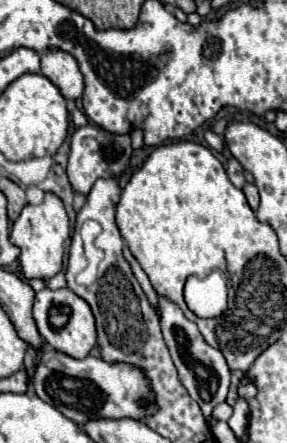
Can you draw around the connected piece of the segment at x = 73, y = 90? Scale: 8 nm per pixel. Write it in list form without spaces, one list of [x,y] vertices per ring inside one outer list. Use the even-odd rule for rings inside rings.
[[[47,49],[41,53],[41,73],[61,91],[65,99],[79,99],[83,95],[83,75],[77,67],[77,61],[73,55],[59,51],[59,49]]]

